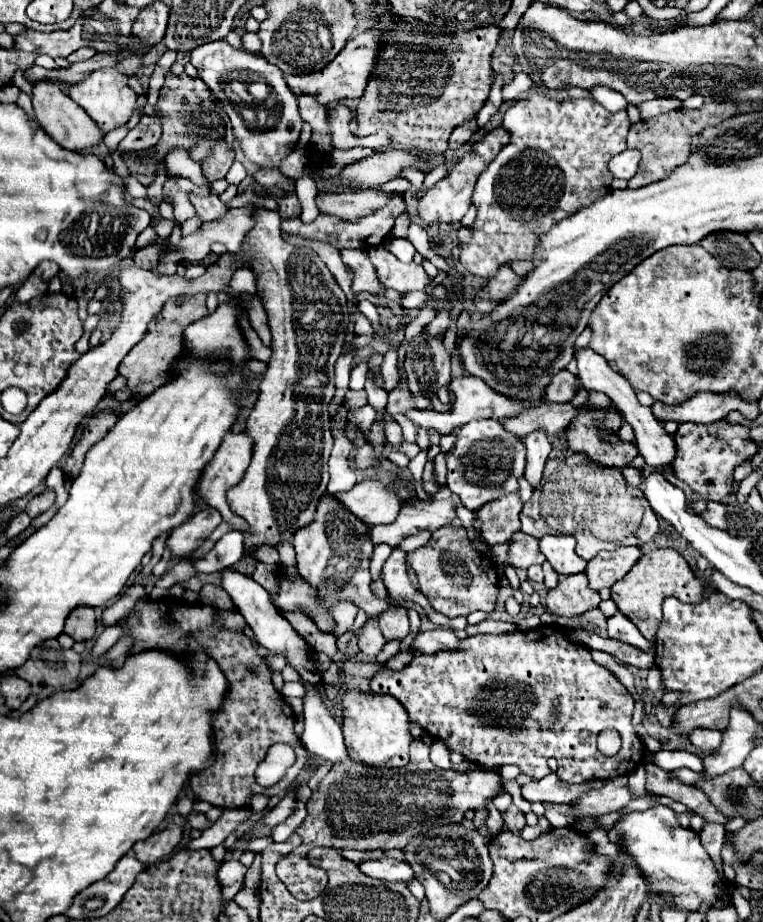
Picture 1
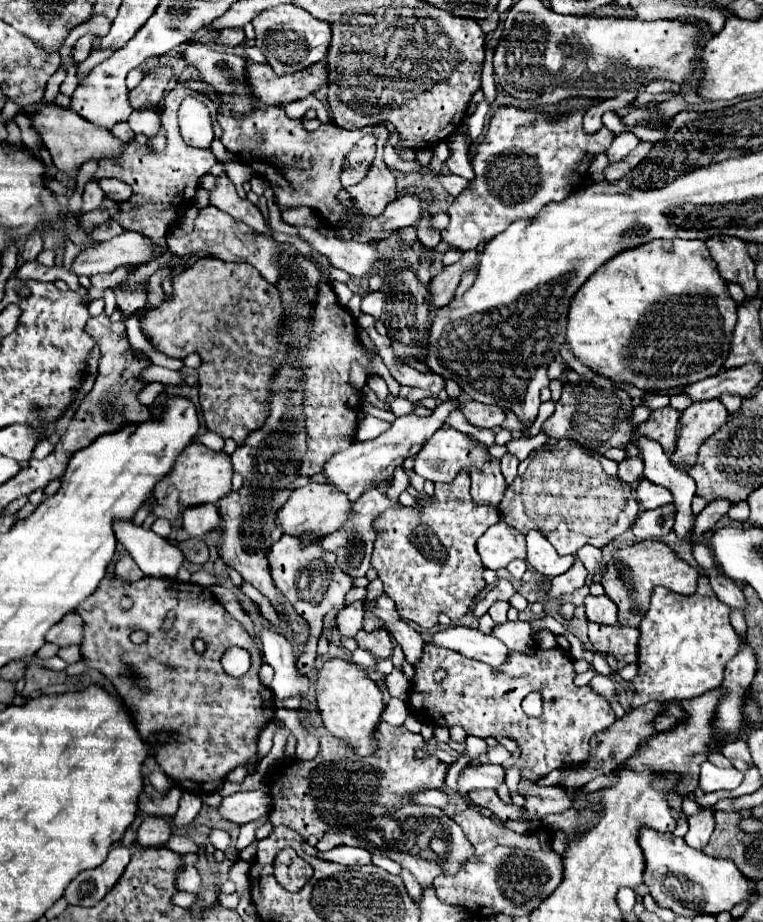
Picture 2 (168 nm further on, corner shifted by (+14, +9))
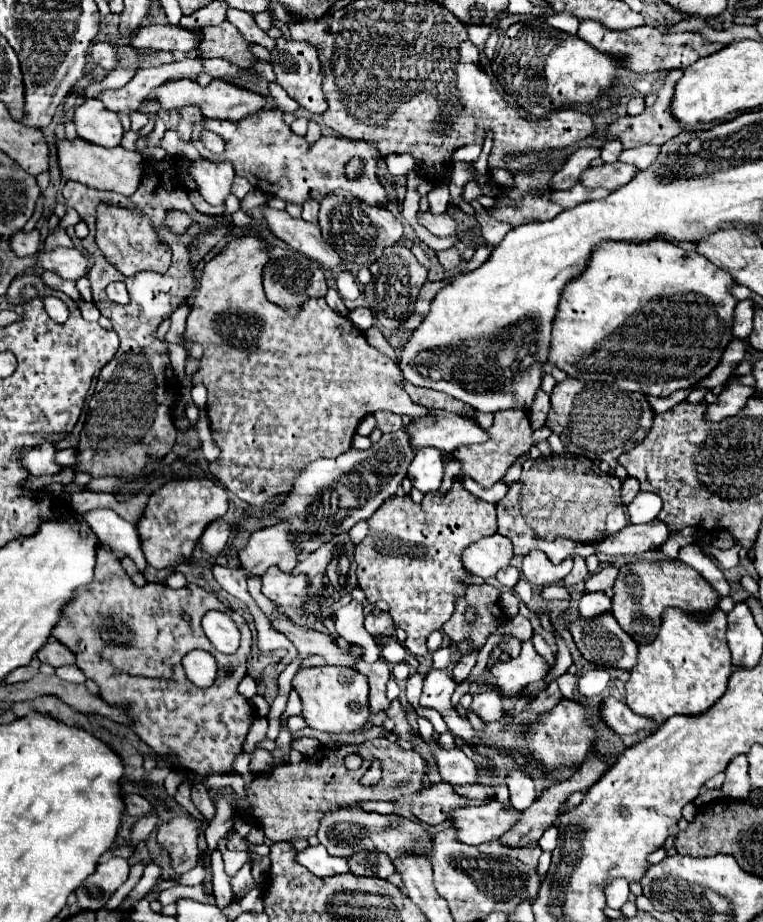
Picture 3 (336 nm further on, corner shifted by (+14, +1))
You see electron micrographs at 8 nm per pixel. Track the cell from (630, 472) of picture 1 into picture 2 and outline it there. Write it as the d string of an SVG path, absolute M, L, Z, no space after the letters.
M626 457L620 465L620 471L618 471L618 477L628 483L628 485L634 485L638 479L642 479L642 471L644 471L644 463L640 457Z

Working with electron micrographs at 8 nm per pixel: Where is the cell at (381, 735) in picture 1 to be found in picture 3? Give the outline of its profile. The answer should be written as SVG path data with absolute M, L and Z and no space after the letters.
M324 665L302 669L294 675L292 687L302 699L302 715L308 727L324 733L360 733L370 717L368 681L352 667Z

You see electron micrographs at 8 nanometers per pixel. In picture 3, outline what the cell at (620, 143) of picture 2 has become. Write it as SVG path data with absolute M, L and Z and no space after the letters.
M642 145L642 147L636 147L636 149L622 149L622 153L618 155L618 161L632 163L638 169L646 169L654 161L658 151L660 151L660 147L656 147L656 145Z

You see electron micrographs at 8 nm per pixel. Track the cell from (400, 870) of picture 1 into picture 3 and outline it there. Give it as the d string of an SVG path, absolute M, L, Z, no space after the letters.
M322 845L308 847L296 855L296 861L304 867L308 867L314 875L338 875L338 873L350 873L348 859L330 855Z

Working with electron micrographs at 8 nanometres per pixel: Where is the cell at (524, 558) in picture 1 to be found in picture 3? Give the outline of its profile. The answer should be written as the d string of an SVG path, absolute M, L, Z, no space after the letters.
M494 533L490 537L484 537L472 545L466 547L462 553L462 563L470 573L488 579L494 577L500 569L508 567L514 557L512 541L500 533Z

